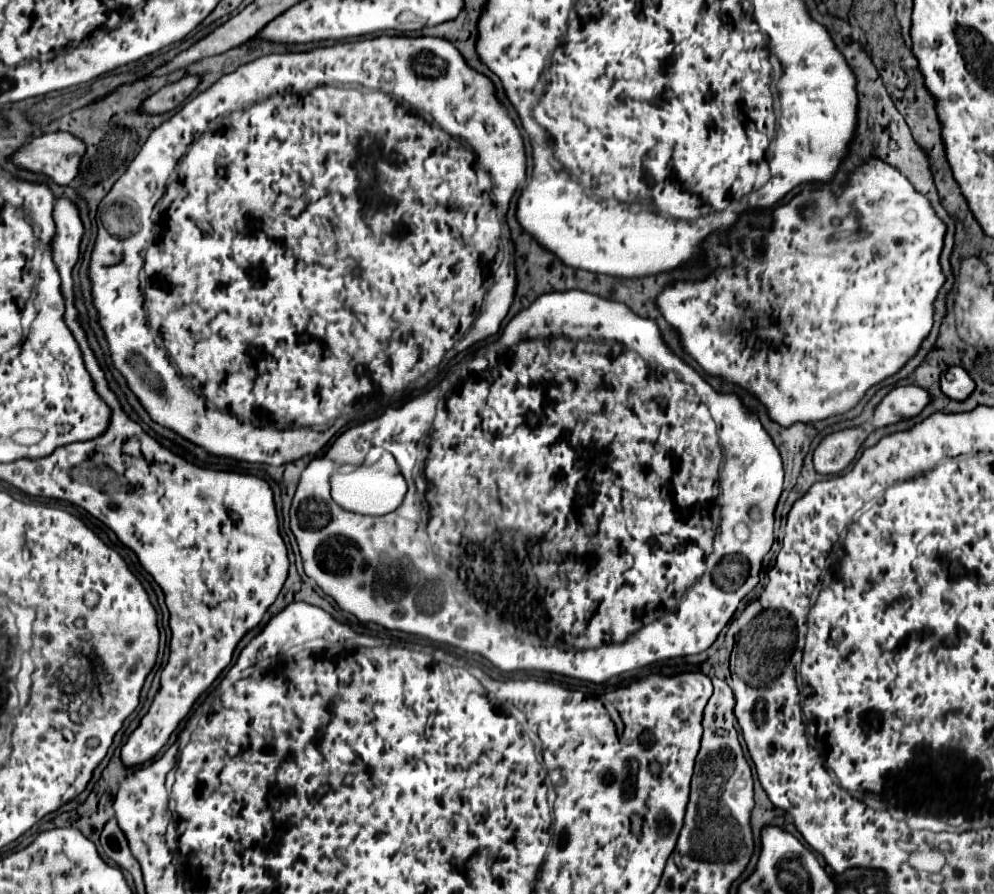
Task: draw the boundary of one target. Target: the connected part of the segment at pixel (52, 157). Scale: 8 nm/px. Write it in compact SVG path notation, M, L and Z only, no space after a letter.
M55 131L35 137L29 145L21 147L13 163L33 173L45 173L57 185L69 185L79 175L85 149L85 143L75 135Z

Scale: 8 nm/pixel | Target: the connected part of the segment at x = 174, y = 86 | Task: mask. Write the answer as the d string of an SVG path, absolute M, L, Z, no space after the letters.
M187 75L181 81L171 83L171 85L163 87L161 91L157 91L155 95L151 95L151 99L147 99L147 103L143 103L143 111L147 111L147 113L171 111L177 105L181 105L195 91L195 87L199 83L201 83L199 75Z

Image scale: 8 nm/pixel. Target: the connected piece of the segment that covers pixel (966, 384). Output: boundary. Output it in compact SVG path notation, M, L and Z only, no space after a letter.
M949 367L947 371L941 373L941 391L955 401L963 401L971 395L971 391L975 389L973 379L967 375L967 371L963 367Z

